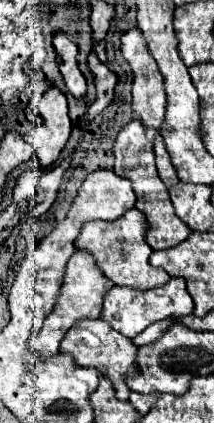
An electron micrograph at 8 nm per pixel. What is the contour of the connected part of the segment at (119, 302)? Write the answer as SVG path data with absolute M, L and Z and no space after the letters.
M172 277L168 283L154 287L150 291L138 291L134 287L120 287L120 285L112 287L104 297L104 309L102 309L100 317L106 319L122 335L136 337L152 323L158 323L168 317L182 319L192 313L194 313L194 301L190 299L190 295L186 291L186 281L182 281L182 277Z

